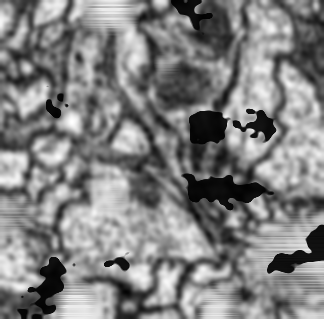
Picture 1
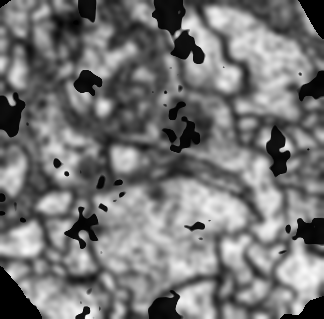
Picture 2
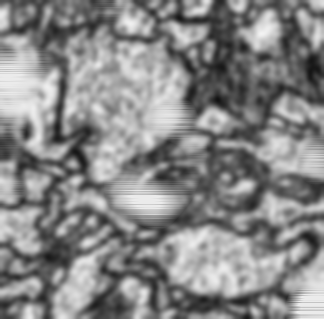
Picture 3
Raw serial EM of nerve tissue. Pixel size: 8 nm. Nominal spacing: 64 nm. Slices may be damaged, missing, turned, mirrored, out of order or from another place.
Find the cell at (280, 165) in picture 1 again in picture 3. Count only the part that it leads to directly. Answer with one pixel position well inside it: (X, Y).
(214, 260)

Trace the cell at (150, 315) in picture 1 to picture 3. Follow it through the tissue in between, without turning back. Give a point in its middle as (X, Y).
(35, 185)

